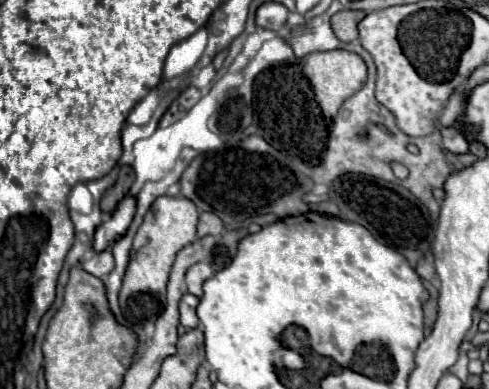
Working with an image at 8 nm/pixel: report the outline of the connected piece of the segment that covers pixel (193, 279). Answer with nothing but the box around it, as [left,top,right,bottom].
[187,262,213,298]

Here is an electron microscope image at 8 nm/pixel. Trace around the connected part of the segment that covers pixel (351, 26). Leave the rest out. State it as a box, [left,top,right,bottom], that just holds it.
[331,10,365,42]

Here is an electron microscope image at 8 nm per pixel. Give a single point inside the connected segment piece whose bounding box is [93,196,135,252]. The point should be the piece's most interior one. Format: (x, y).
(115, 228)

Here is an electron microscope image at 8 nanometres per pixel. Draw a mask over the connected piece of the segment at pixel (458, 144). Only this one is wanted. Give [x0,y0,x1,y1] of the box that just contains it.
[443,126,469,154]

